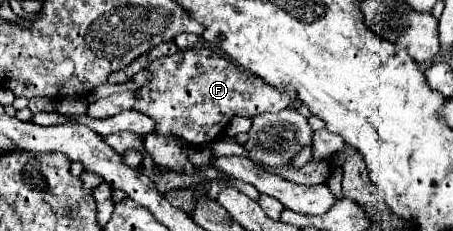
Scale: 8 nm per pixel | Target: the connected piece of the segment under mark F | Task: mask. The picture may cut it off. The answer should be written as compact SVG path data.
M189 48L173 56L157 58L145 72L147 80L137 90L137 102L131 110L153 118L157 134L175 136L189 148L207 148L207 144L223 134L233 116L253 118L263 112L279 112L297 100L293 86L285 90L269 86L209 48Z

